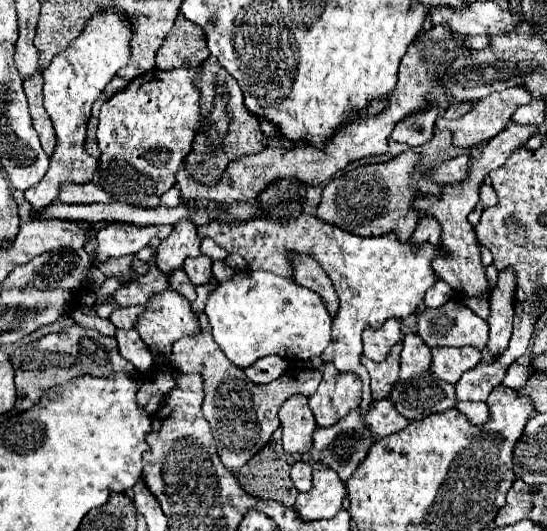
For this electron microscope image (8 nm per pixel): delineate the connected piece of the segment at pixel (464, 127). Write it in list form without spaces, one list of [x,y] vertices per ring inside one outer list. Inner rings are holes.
[[[521,87],[505,89],[505,91],[493,93],[493,95],[487,95],[485,99],[479,99],[477,105],[467,115],[463,115],[455,121],[445,121],[441,117],[437,121],[437,129],[439,131],[449,129],[453,133],[453,145],[457,145],[457,147],[477,147],[477,145],[483,145],[489,139],[493,139],[497,133],[501,133],[509,123],[509,115],[513,115],[513,111],[525,103],[529,103],[529,93],[525,89]]]

